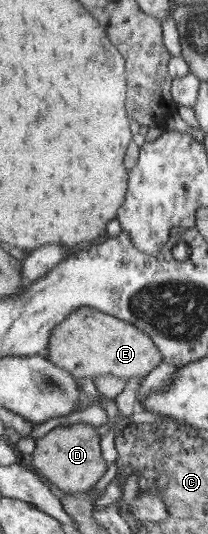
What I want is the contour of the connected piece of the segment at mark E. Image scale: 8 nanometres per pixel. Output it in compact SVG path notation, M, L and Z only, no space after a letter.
M93 307L78 308L52 331L48 358L78 379L111 374L119 378L144 377L162 362L157 345L133 323Z

